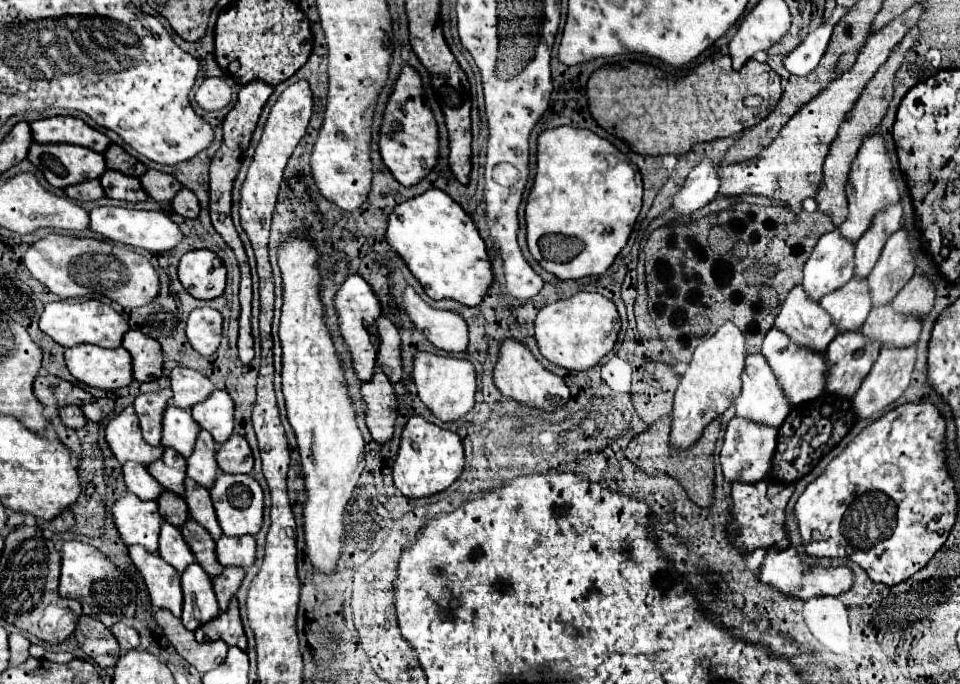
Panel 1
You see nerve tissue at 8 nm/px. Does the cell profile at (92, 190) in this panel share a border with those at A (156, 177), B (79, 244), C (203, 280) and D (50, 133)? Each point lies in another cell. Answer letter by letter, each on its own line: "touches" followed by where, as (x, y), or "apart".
A: apart
B: apart
C: apart
D: apart

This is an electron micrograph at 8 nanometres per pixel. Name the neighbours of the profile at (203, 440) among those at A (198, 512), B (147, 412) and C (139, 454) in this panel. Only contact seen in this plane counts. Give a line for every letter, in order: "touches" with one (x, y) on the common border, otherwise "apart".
A: touches (197, 482)
B: apart
C: apart

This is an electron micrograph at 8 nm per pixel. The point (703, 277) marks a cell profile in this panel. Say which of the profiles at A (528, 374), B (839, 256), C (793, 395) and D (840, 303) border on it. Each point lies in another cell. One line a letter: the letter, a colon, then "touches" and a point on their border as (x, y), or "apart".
A: apart
B: touches (811, 253)
C: touches (762, 339)
D: apart

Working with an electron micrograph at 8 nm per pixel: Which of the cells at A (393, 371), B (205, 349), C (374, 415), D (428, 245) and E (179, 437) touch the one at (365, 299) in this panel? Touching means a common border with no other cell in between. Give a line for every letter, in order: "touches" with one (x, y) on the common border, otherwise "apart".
A: touches (378, 340)
B: apart
C: touches (370, 376)
D: apart
E: apart

